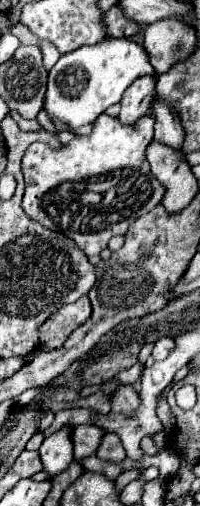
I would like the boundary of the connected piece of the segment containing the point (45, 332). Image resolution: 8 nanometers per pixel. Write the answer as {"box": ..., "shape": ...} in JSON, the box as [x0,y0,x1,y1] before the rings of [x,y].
{"box":[41,296,91,348],"shape":[[[81,296],[75,304],[67,304],[51,316],[41,328],[41,346],[43,348],[59,348],[69,334],[83,324],[91,316],[91,304],[87,296]]]}

